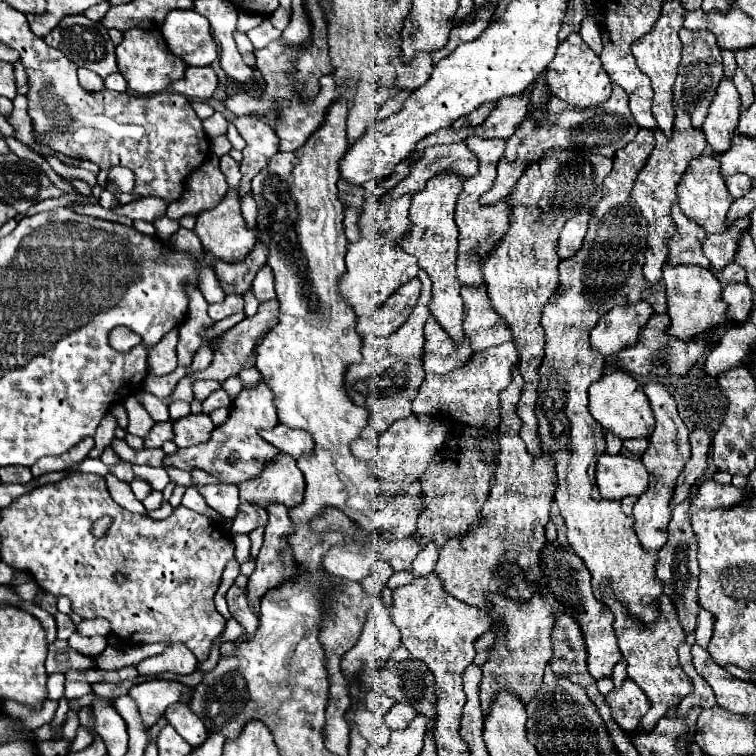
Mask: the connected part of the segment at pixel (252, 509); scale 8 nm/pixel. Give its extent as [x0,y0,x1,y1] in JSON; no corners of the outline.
[232,503,268,535]

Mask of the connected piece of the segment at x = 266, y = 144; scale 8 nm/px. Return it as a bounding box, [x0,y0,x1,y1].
[234,115,278,197]

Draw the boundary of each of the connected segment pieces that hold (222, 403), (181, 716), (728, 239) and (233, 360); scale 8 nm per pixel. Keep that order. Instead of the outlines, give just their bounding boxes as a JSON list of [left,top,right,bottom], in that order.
[[202,389,230,415],[164,703,208,747],[704,217,750,271],[192,301,278,383]]

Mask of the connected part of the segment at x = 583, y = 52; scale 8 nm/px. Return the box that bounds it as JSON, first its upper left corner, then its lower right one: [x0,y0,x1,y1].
[546,33,612,107]

